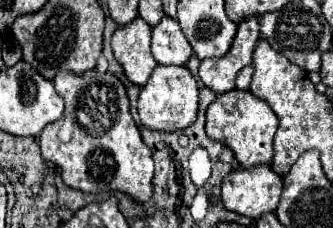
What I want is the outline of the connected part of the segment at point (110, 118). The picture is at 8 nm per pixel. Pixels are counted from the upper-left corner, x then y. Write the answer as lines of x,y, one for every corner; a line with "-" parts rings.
60,71
54,79
54,87
58,95
64,99
66,107
60,121
44,127
44,131
38,137
42,157
46,161
52,161
56,167
60,167
62,181
72,189
78,189
84,193
122,191
122,193
128,193
128,197
132,197
138,203
148,201
152,197
152,175
154,175
152,151
144,145
140,131
132,121
128,95
120,79
116,79
110,73
98,73
98,71
88,71
86,75

